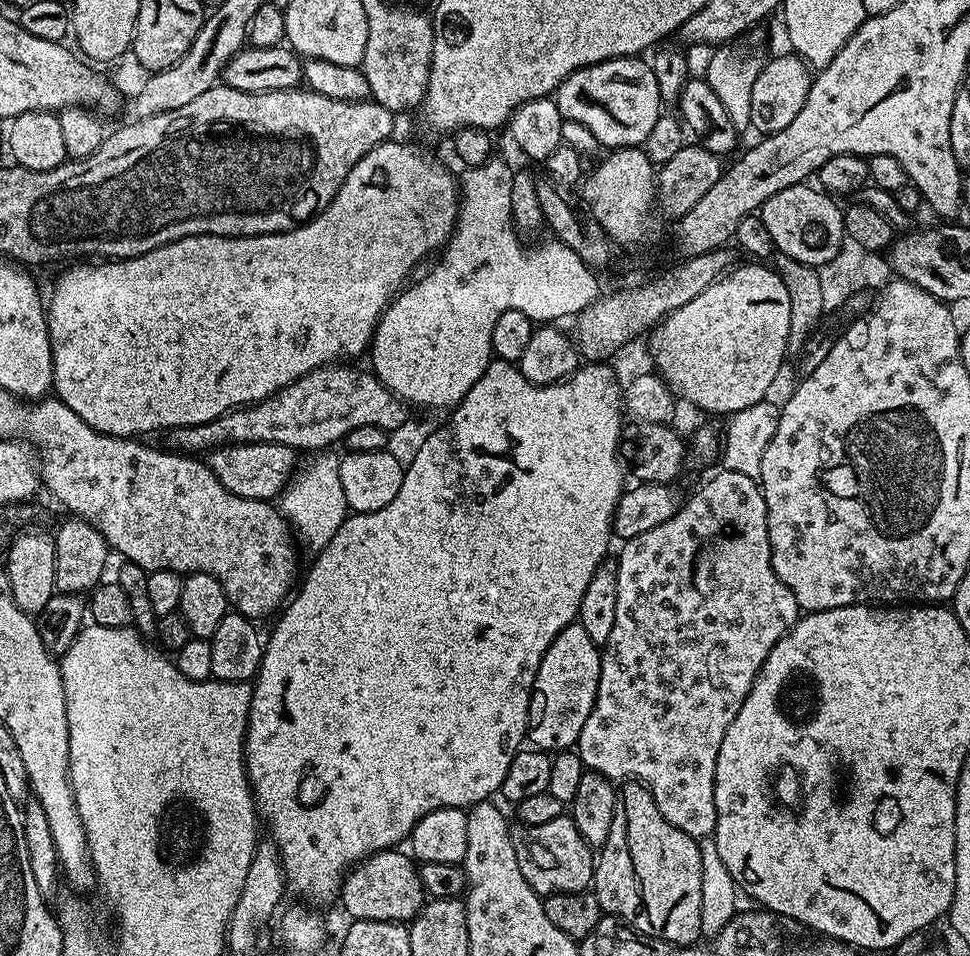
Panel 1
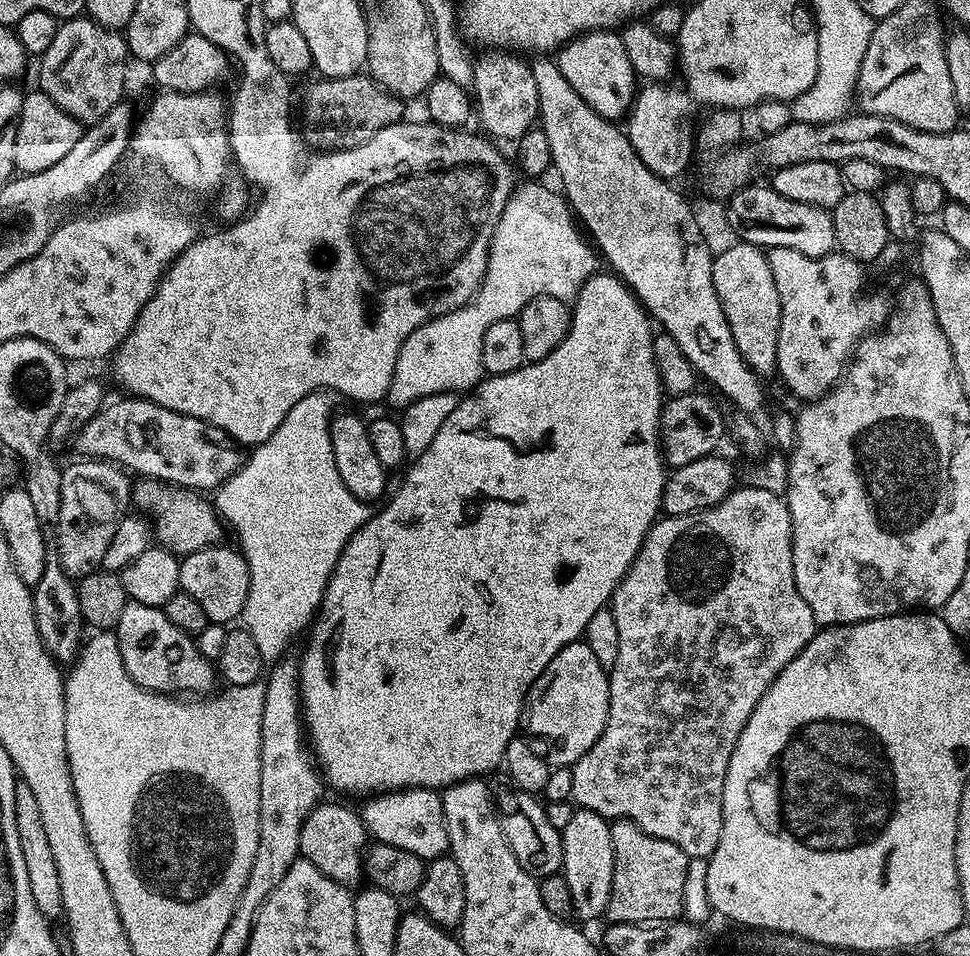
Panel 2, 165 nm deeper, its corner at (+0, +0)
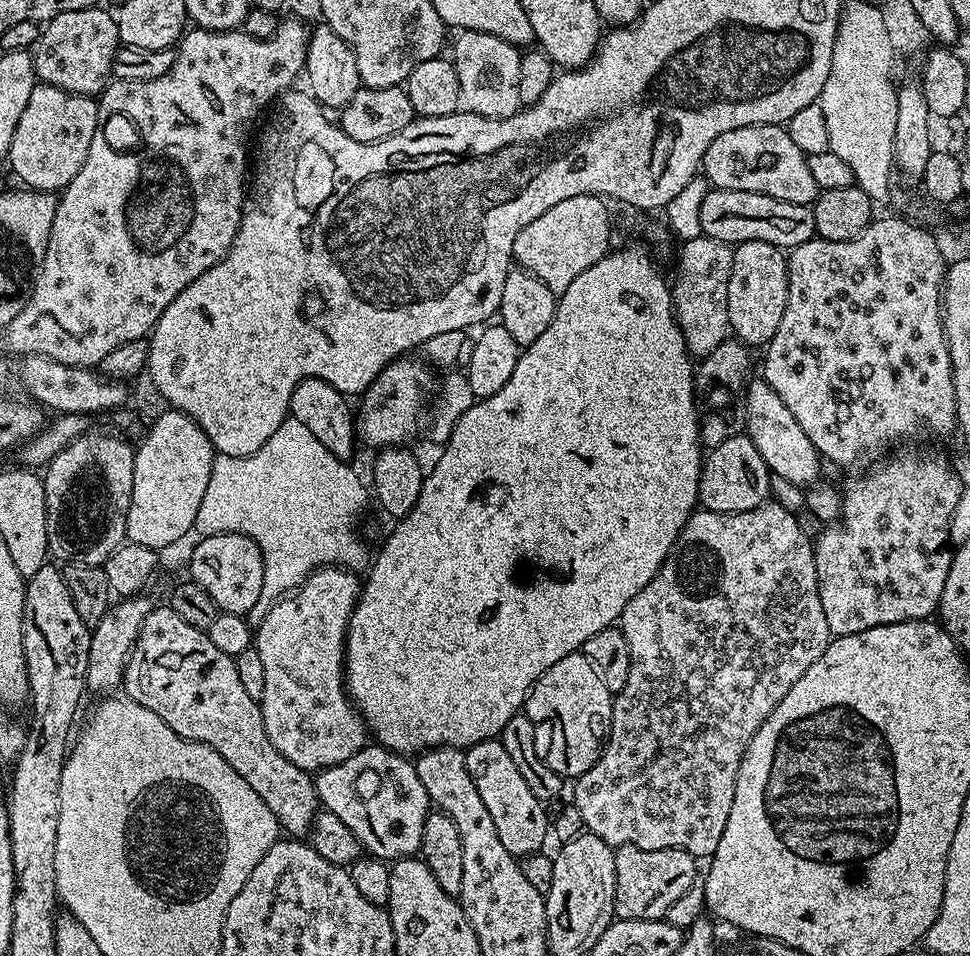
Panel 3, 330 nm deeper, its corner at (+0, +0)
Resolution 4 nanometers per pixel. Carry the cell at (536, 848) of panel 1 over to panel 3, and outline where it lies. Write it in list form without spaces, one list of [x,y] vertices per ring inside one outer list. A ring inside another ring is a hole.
[[[499,738],[478,742],[464,752],[466,770],[470,770],[470,778],[474,778],[474,787],[482,797],[486,811],[494,826],[498,829],[498,838],[502,838],[502,846],[510,850],[517,858],[530,856],[541,851],[544,839],[549,839],[550,823],[544,813],[544,805],[538,797],[526,786],[518,766],[506,754],[506,746],[502,746]]]

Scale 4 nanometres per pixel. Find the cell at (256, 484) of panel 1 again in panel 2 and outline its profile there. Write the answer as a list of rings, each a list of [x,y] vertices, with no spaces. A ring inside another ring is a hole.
[[[124,398],[105,403],[100,413],[86,422],[76,433],[74,445],[84,458],[107,460],[121,469],[130,468],[139,477],[159,480],[162,484],[174,484],[189,490],[215,490],[225,484],[239,470],[242,463],[242,448],[234,438],[230,438],[218,426],[208,424],[186,414],[178,414],[169,408],[158,406],[149,400]]]

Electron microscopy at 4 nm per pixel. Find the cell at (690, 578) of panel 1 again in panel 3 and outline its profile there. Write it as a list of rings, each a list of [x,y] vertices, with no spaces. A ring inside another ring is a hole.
[[[765,502],[745,512],[693,512],[686,526],[682,526],[676,545],[668,551],[658,574],[654,574],[647,586],[626,602],[618,627],[626,638],[626,646],[630,646],[630,674],[626,674],[626,686],[615,693],[604,751],[586,774],[575,777],[576,789],[571,796],[578,814],[582,814],[585,829],[602,838],[602,842],[613,846],[629,844],[642,850],[686,850],[697,858],[711,858],[714,850],[718,850],[722,830],[726,830],[726,818],[730,818],[730,806],[734,806],[740,763],[754,734],[758,734],[762,722],[770,718],[774,706],[790,694],[790,686],[794,686],[794,682],[810,670],[811,664],[822,658],[830,639],[826,614],[822,611],[822,598],[818,598],[816,550],[813,541],[798,526],[795,516],[795,512],[788,512],[775,502]]]

